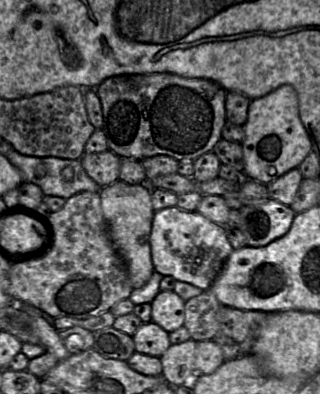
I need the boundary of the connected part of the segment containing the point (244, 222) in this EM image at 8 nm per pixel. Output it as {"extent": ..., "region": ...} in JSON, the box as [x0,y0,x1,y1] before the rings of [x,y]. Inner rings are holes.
{"extent":[238,199,296,247],"region":[[[269,199],[258,205],[243,205],[238,229],[244,234],[247,246],[264,247],[285,235],[296,212],[277,200]]]}

